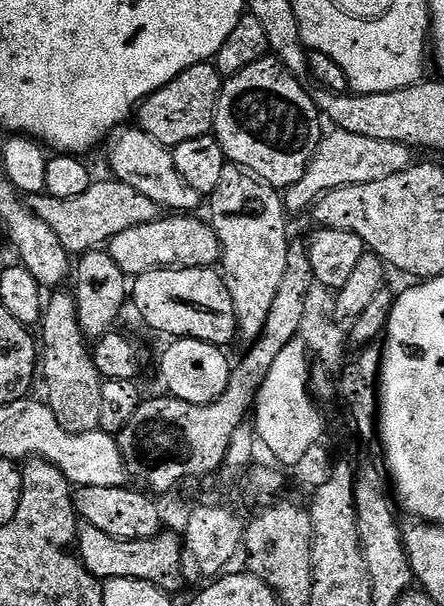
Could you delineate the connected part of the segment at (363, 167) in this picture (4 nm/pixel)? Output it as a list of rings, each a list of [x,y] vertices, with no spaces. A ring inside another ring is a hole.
[[[332,129],[324,133],[319,141],[317,152],[307,166],[305,176],[297,180],[283,194],[283,204],[288,215],[295,216],[302,210],[310,211],[319,197],[342,186],[356,186],[373,180],[385,180],[389,176],[397,176],[397,172],[405,172],[413,164],[412,147],[404,142],[393,140],[372,140],[370,136],[356,136],[354,132]]]

